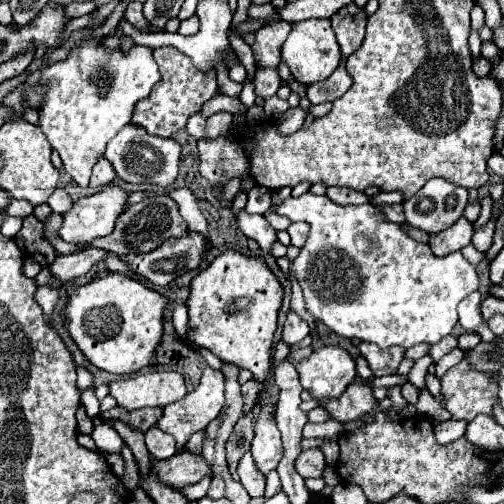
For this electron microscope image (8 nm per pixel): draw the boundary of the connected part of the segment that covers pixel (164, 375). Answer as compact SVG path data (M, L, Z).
M150 372L122 378L110 384L110 394L118 406L138 410L148 406L168 406L186 396L184 376L178 372Z

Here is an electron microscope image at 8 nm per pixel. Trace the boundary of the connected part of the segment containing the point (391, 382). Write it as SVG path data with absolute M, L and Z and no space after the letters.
M397 374L388 375L383 377L375 377L372 382L373 388L391 388L396 385L404 385L408 382L407 376L399 376Z

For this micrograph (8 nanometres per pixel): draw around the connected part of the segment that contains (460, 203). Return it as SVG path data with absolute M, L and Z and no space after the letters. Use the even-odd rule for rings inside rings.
M432 178L420 192L402 202L402 206L408 226L434 234L450 228L462 216L466 202L468 190L454 186L444 178Z

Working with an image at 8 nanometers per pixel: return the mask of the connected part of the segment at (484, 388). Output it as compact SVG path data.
M468 356L452 366L442 376L444 408L452 414L452 420L472 422L478 414L494 416L494 404L498 404L498 380L492 372L476 372Z

